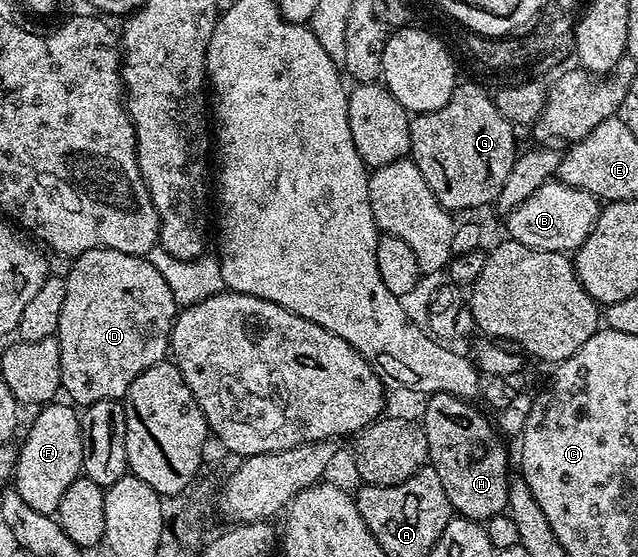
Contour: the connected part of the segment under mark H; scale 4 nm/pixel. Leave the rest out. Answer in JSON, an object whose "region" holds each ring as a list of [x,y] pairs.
{"region":[[[435,393],[429,398],[426,410],[420,416],[420,424],[428,439],[430,452],[429,464],[440,475],[440,483],[444,483],[444,491],[450,500],[451,510],[463,517],[483,523],[495,517],[506,509],[506,500],[510,494],[510,457],[506,454],[503,434],[496,428],[495,422],[490,421],[469,400],[454,397],[450,393]]]}

